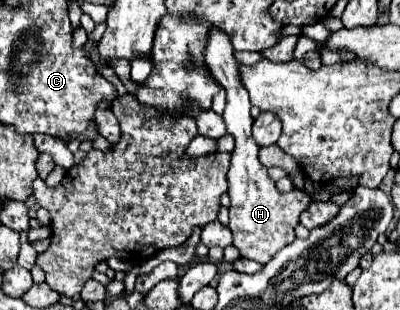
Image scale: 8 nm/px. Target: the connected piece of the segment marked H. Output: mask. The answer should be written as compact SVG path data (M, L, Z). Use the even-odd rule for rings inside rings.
M213 29L209 33L205 61L211 69L211 75L219 81L219 85L227 93L227 107L222 118L227 125L229 135L235 139L235 151L231 153L231 169L227 173L229 197L231 197L229 229L235 239L233 245L239 247L245 259L253 259L265 265L269 259L275 257L279 249L295 241L295 227L299 225L299 215L309 207L311 197L299 189L293 189L289 193L279 193L279 189L275 187L275 181L267 175L267 167L259 163L259 157L257 157L259 145L251 137L253 117L249 115L249 109L251 109L249 95L241 83L239 65L233 55L231 41L225 33L219 33L219 29Z

